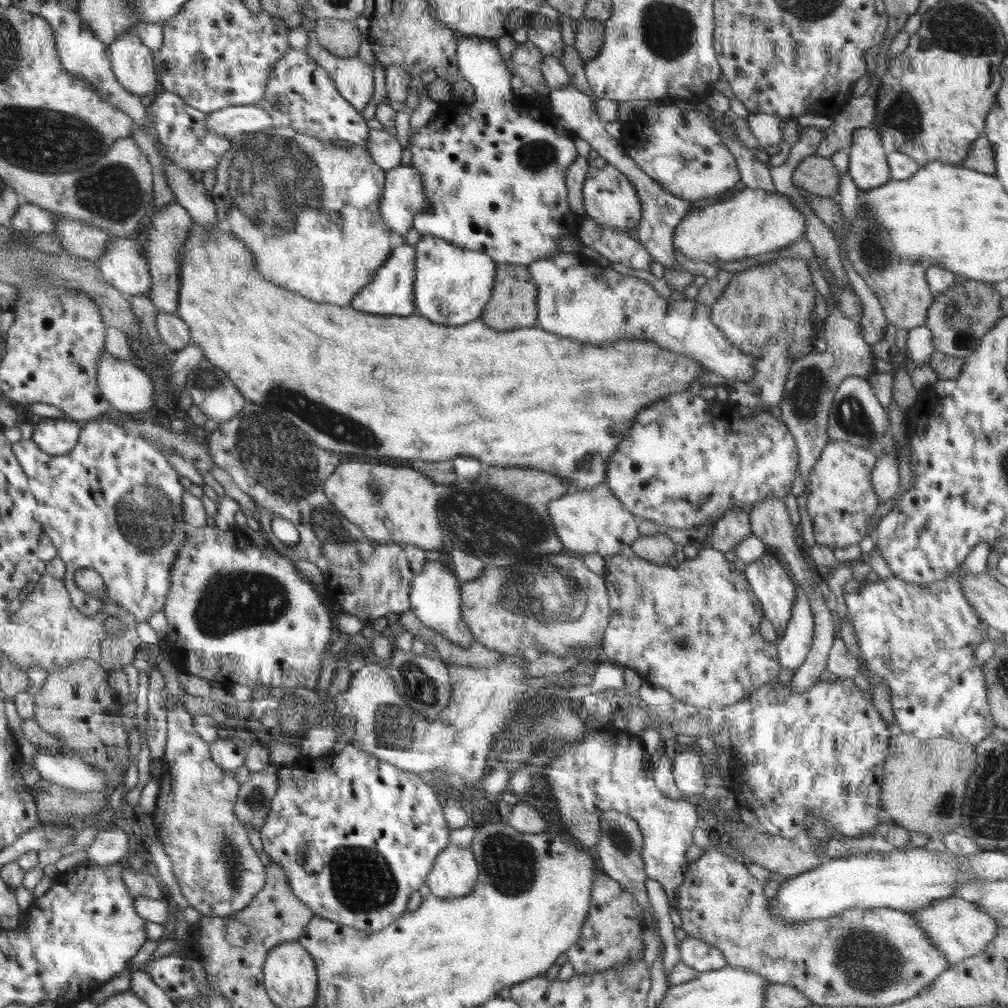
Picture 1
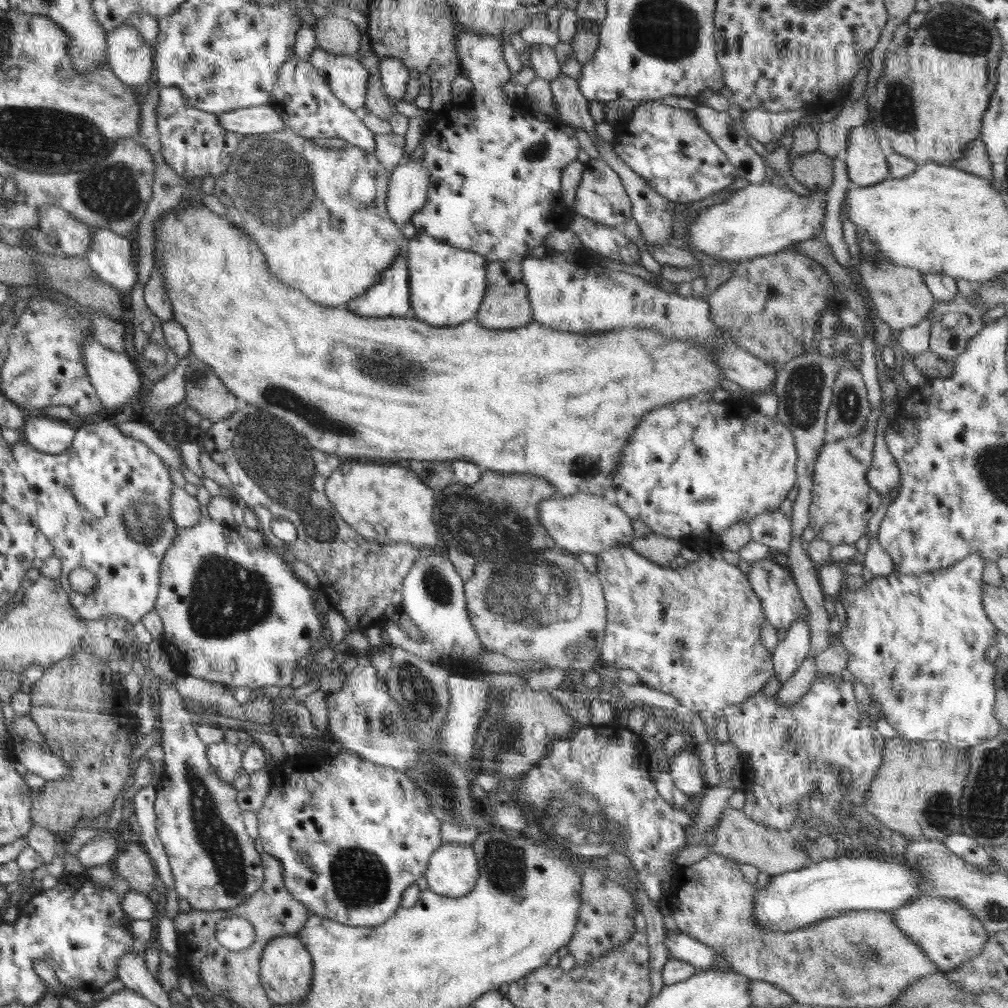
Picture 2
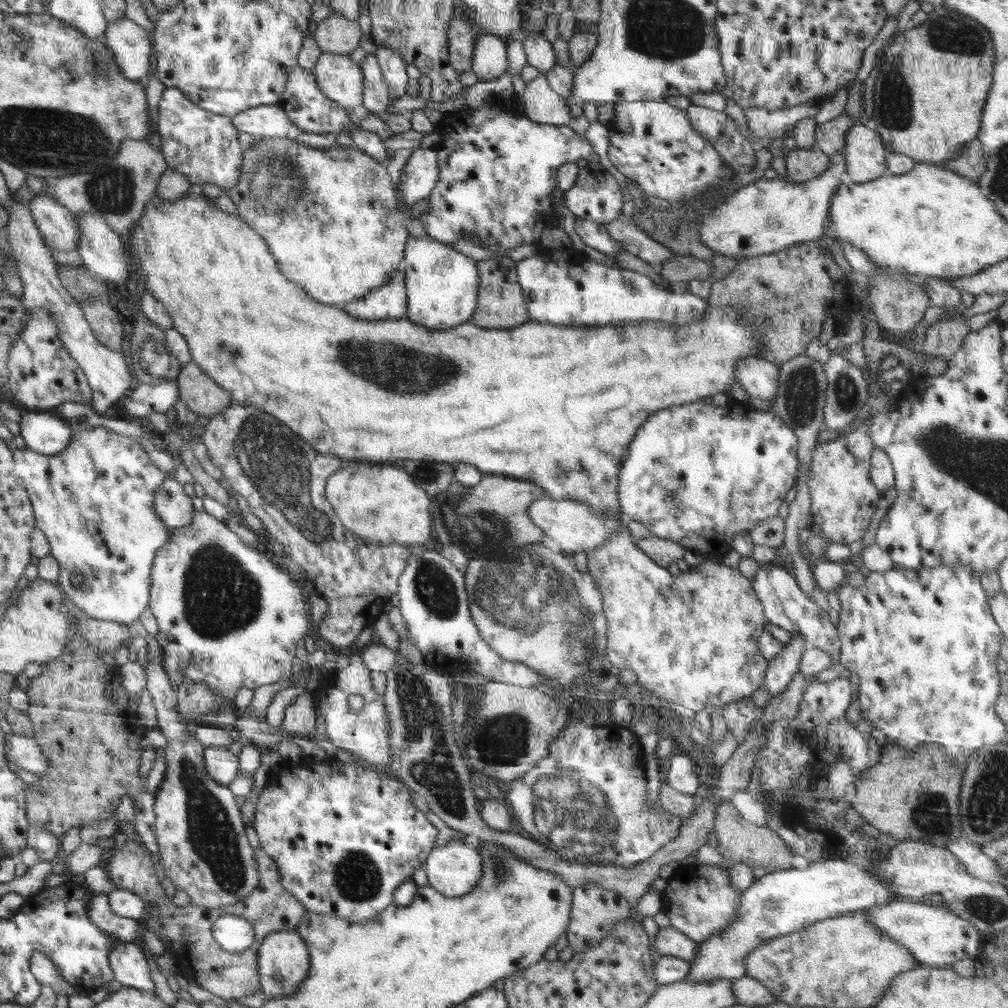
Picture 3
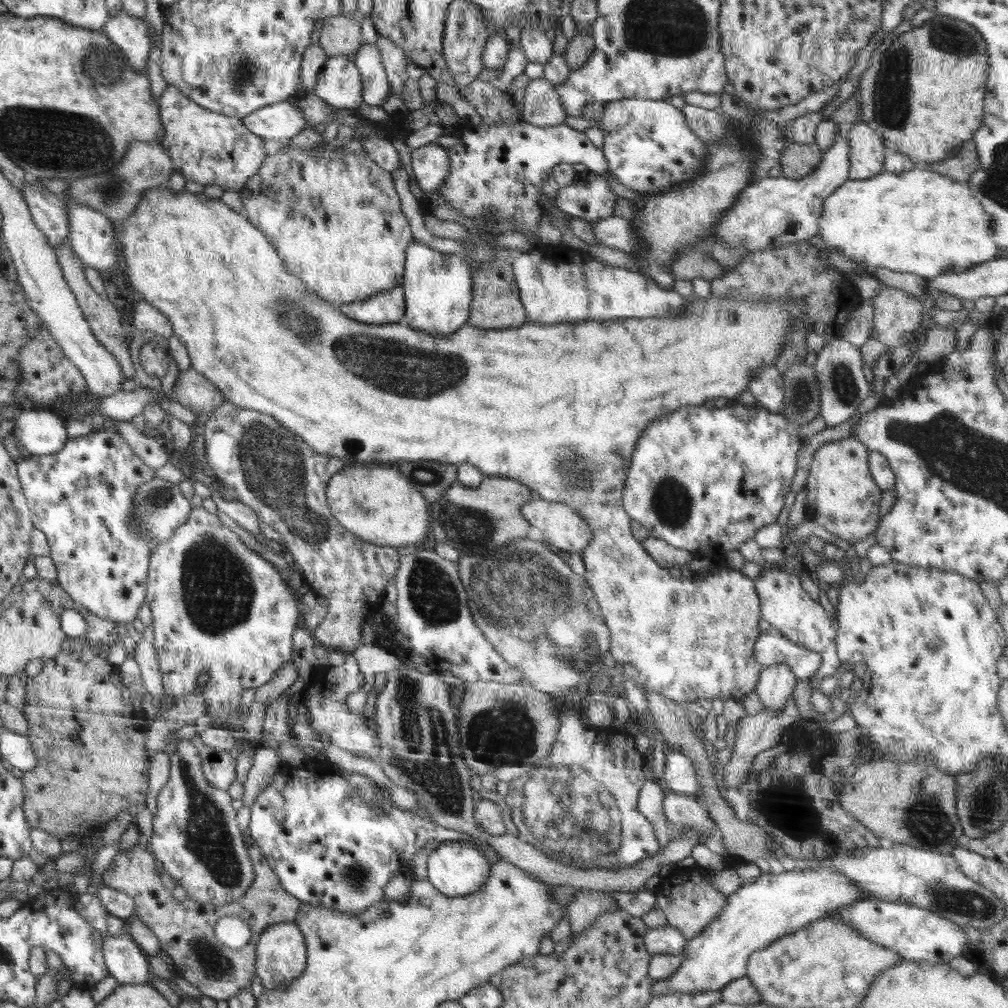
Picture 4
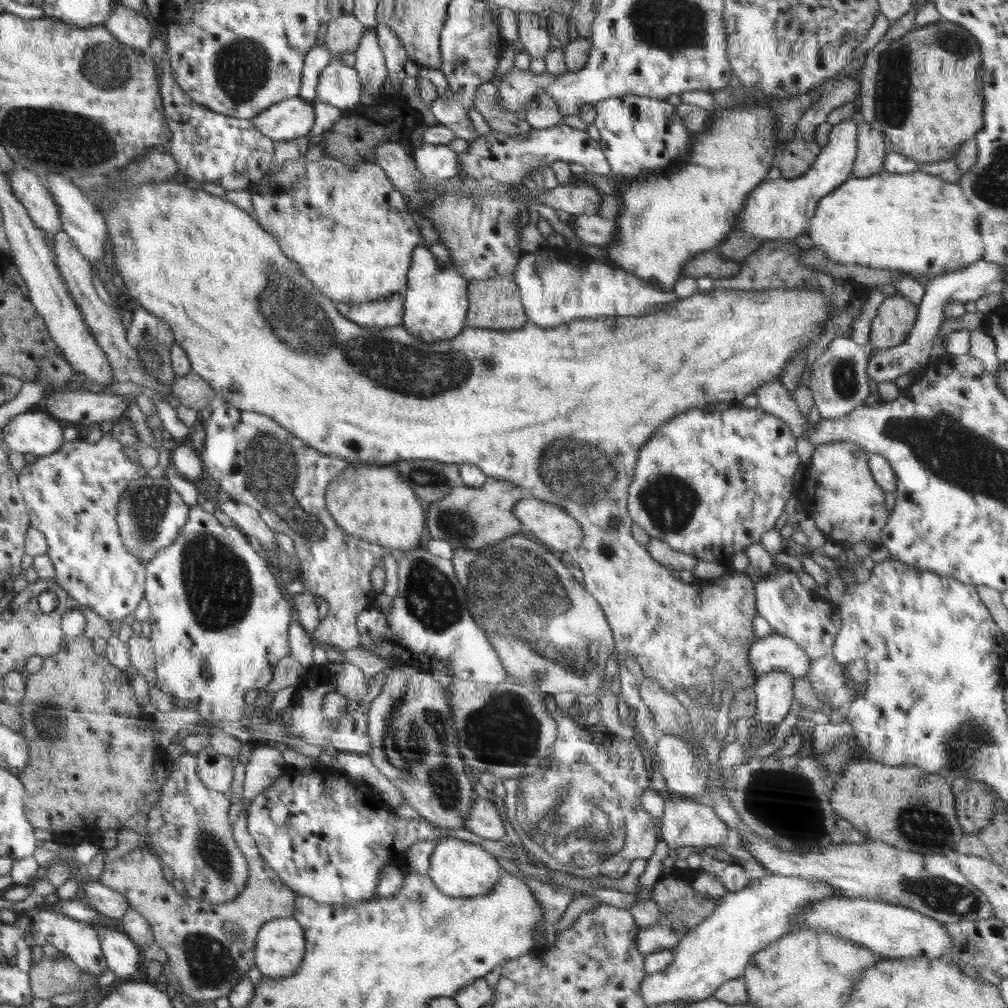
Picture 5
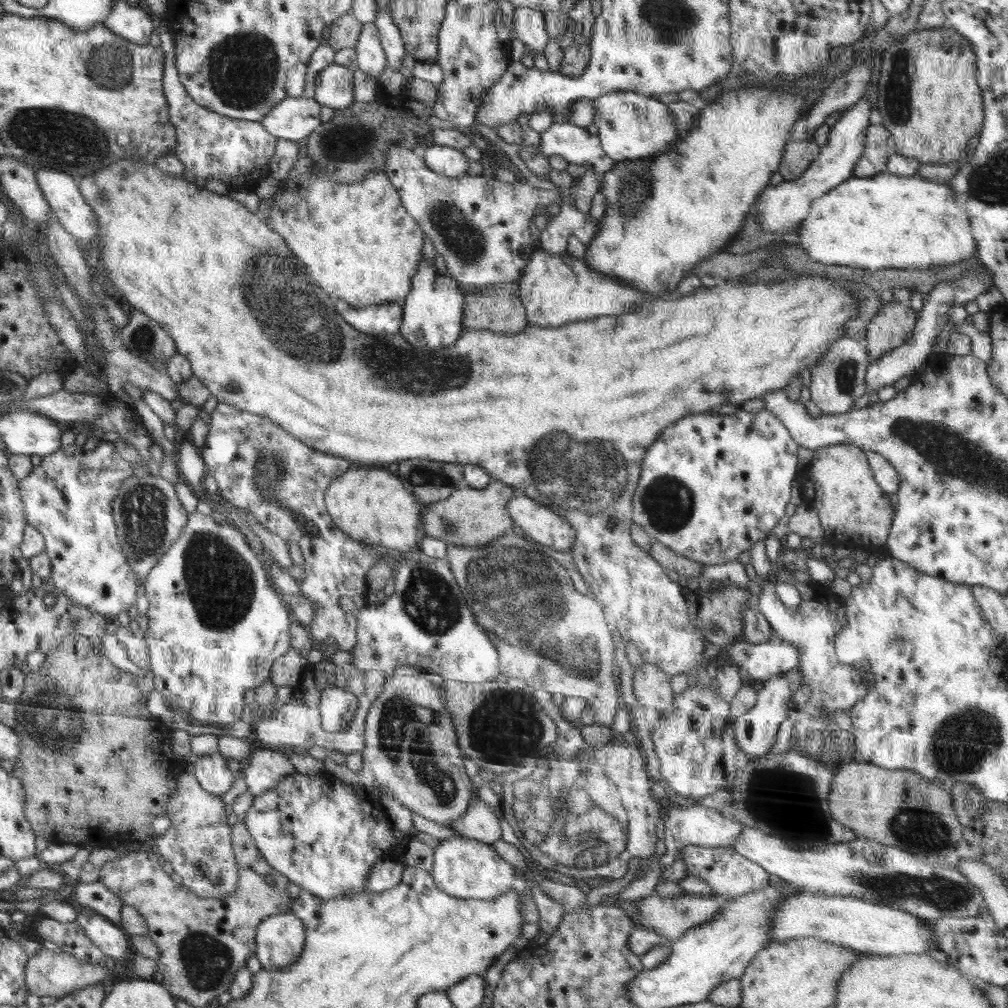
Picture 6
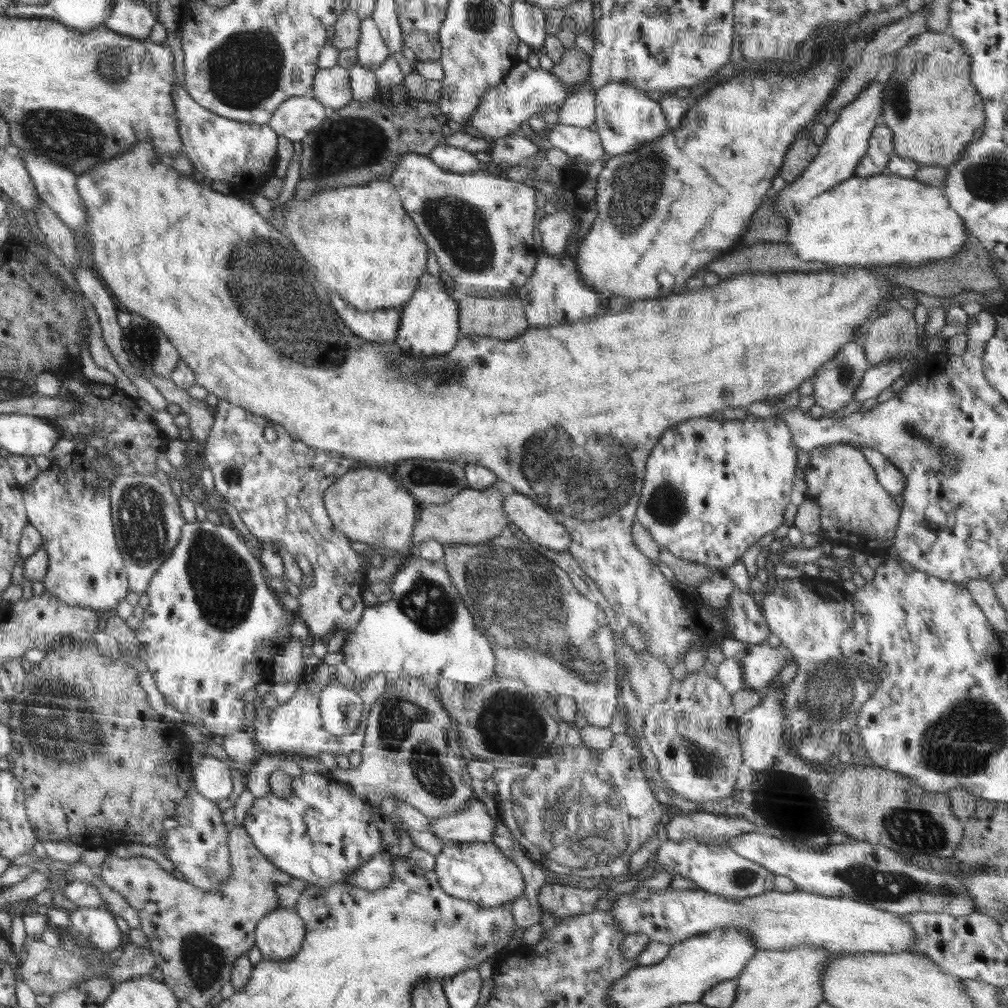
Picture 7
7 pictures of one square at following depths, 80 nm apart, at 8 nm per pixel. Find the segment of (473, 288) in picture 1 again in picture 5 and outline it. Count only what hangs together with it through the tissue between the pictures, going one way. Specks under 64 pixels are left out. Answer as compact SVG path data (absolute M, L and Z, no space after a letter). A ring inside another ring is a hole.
M419 244L412 253L411 268L408 271L406 294L404 294L406 300L404 323L401 326L421 342L452 340L466 328L469 305L468 282L456 271L452 262L442 268L436 264L434 254Z

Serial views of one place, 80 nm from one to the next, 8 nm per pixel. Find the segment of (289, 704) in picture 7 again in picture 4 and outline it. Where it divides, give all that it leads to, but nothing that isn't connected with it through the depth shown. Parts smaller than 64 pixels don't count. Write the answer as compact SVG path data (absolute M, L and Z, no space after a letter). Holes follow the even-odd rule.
M346 654L345 662L339 666L318 666L314 679L303 690L304 706L310 717L312 729L319 733L326 742L352 752L355 756L370 758L377 761L380 756L380 741L376 734L374 720L375 702L378 692L374 688L367 697L364 710L351 712L346 705L348 694L357 692L364 684L364 675L360 672L356 659L351 654Z

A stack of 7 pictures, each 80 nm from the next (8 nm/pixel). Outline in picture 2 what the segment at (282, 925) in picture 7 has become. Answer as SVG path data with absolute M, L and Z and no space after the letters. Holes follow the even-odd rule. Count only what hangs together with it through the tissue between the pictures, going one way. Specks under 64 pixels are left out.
M297 935L271 938L261 958L260 980L275 1004L302 1003L314 978L314 958Z

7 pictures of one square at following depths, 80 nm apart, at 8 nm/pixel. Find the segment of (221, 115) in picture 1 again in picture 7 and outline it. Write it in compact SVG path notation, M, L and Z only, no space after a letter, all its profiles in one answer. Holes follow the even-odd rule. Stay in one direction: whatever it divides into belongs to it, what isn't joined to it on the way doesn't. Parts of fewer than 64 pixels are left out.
M306 94L292 97L281 104L267 125L278 135L291 141L301 141L323 123L328 113L324 104Z

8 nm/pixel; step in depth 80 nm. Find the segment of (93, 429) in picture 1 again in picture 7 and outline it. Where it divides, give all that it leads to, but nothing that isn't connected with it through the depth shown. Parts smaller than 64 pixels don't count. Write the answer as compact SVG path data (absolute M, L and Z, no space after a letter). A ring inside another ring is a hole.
M80 449L58 458L51 457L49 469L40 471L36 479L22 490L29 524L40 532L49 556L49 569L42 580L45 590L66 604L88 606L95 611L116 610L118 602L130 594L122 552L116 544L110 520L110 487L118 478L118 473L108 465L110 460L100 453L89 461Z

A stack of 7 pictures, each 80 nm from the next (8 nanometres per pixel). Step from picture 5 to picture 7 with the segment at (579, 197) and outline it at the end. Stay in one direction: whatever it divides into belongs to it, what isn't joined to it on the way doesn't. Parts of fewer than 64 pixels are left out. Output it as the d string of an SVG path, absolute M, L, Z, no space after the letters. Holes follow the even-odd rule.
M416 153L405 154L403 158L399 158L395 164L396 167L395 170L393 170L390 181L398 190L404 208L406 208L406 211L411 215L411 219L415 221L415 225L417 226L419 233L422 235L424 242L427 244L427 248L434 252L436 257L438 257L440 268L444 270L449 277L454 279L460 297L469 295L481 298L504 299L504 297L510 295L512 289L519 290L521 287L526 285L527 278L532 276L534 267L536 267L536 257L540 254L536 249L534 237L532 237L536 226L536 223L534 222L534 212L537 209L535 205L536 195L534 194L534 188L528 185L528 182L521 183L511 181L501 177L500 175L492 176L492 174L483 170L464 174L448 172L447 170L438 167L429 156Z

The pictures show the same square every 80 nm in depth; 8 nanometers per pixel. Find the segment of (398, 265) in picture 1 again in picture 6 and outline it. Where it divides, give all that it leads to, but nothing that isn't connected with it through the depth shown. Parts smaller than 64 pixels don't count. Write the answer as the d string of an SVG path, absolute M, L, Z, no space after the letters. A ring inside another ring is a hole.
M338 300L336 308L340 317L344 318L354 329L366 334L396 334L402 320L402 306L396 303L376 304L367 309L355 309L353 305Z

